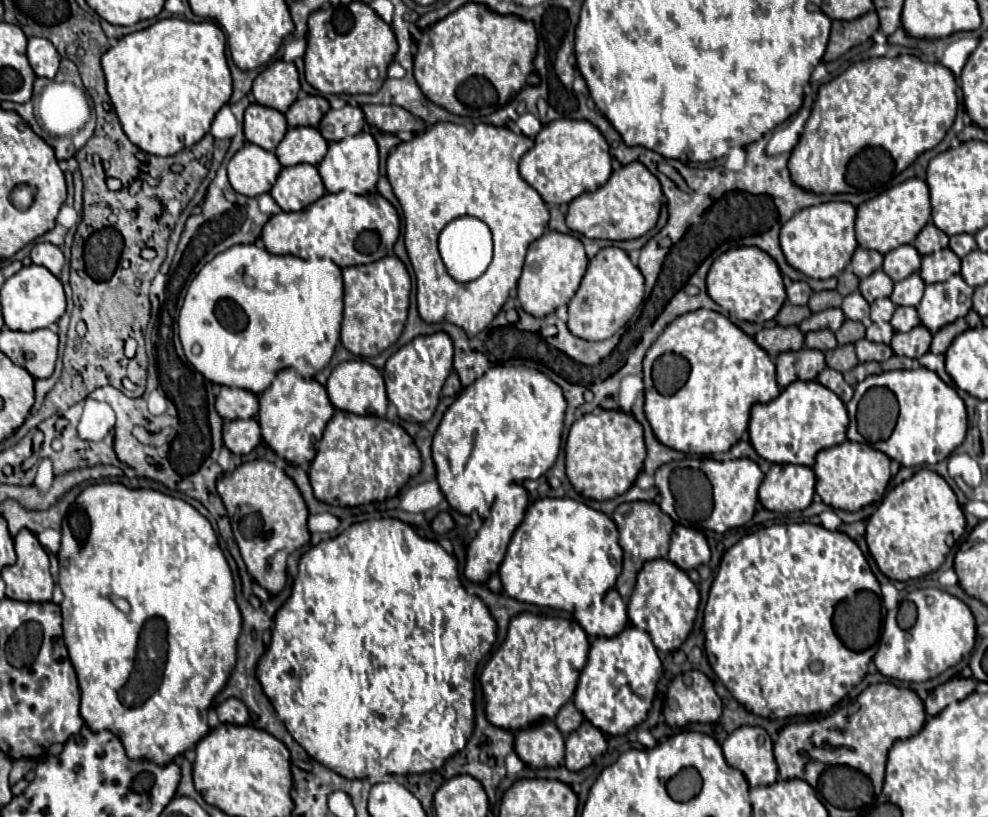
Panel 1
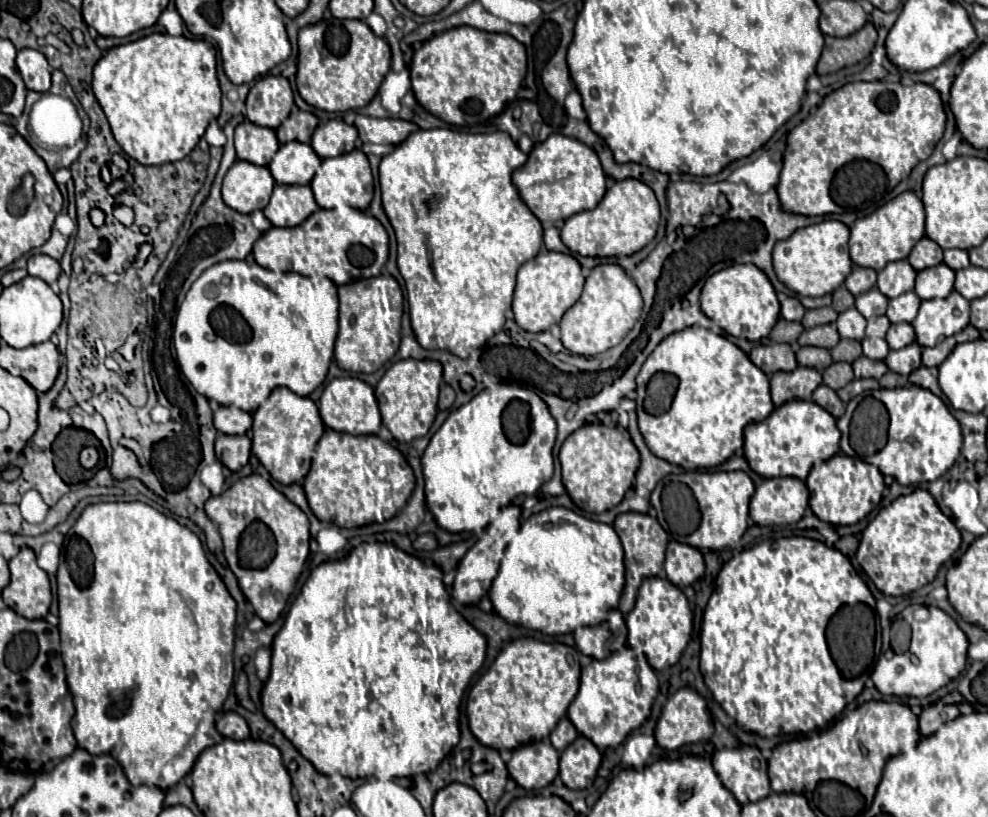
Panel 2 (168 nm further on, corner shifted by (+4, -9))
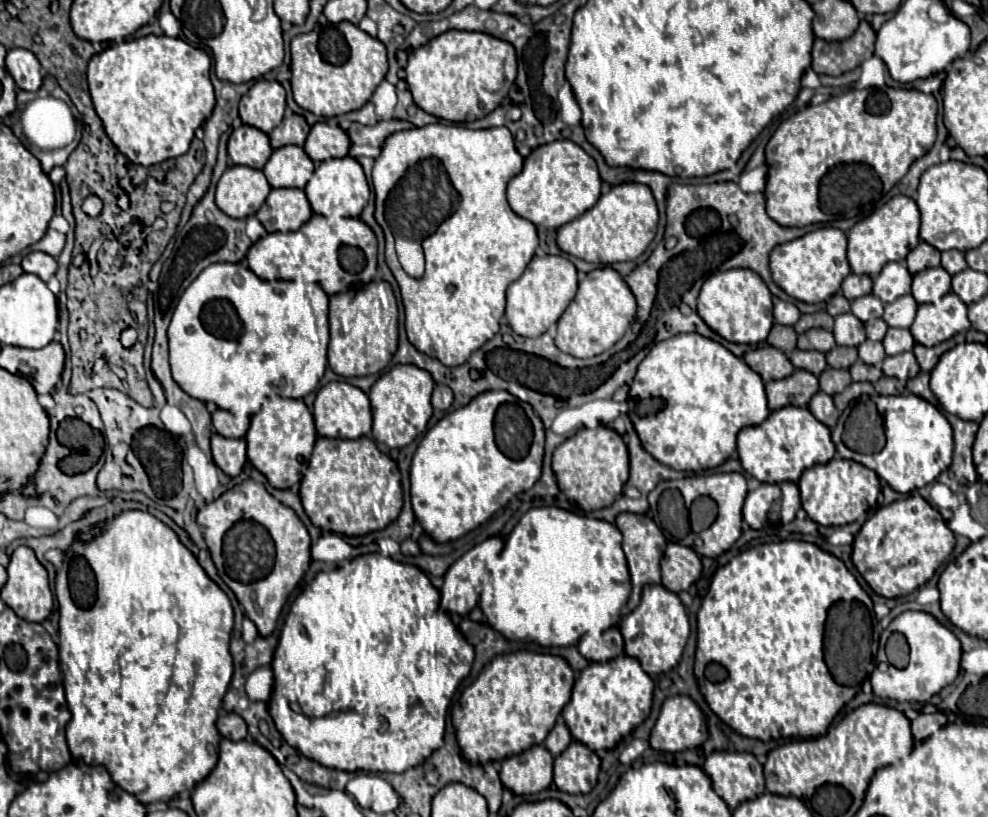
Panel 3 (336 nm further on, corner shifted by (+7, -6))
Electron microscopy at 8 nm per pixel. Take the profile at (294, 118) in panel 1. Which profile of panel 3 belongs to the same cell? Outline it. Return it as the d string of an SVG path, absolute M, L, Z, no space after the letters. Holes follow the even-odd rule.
M290 114L290 116L286 116L286 118L280 122L280 126L274 128L268 136L270 136L272 148L280 148L280 146L286 146L286 144L304 146L308 132L310 132L310 126L308 126L308 122L304 120L304 116L300 116L300 114Z

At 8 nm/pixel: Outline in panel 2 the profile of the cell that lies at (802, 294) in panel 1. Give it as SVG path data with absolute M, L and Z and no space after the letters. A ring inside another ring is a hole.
M781 295L779 303L781 303L781 317L783 319L787 319L787 321L801 321L803 319L805 309L803 309L803 305L795 297Z

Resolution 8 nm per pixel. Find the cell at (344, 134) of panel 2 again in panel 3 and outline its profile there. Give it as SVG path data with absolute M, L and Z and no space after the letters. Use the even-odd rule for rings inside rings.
M318 122L312 126L312 130L306 138L304 150L312 160L342 158L350 150L350 138L340 126L332 126L328 122Z

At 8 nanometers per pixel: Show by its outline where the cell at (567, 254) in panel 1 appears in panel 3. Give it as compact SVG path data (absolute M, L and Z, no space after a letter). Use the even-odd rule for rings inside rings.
M534 256L526 266L524 274L508 286L506 292L506 318L510 328L528 338L536 338L554 324L566 306L574 300L578 290L578 276L576 266L564 256Z

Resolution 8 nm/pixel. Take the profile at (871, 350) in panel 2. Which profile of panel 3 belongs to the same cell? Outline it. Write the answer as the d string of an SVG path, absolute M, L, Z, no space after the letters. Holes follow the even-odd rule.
M866 340L858 346L858 354L860 354L860 360L866 362L866 364L880 364L884 360L884 346L882 342L872 342L872 340Z

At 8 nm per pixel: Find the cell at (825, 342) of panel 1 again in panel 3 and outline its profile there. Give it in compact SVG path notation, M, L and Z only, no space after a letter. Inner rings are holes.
M794 350L792 356L790 356L790 362L796 368L810 370L816 376L826 368L826 356L818 350Z

